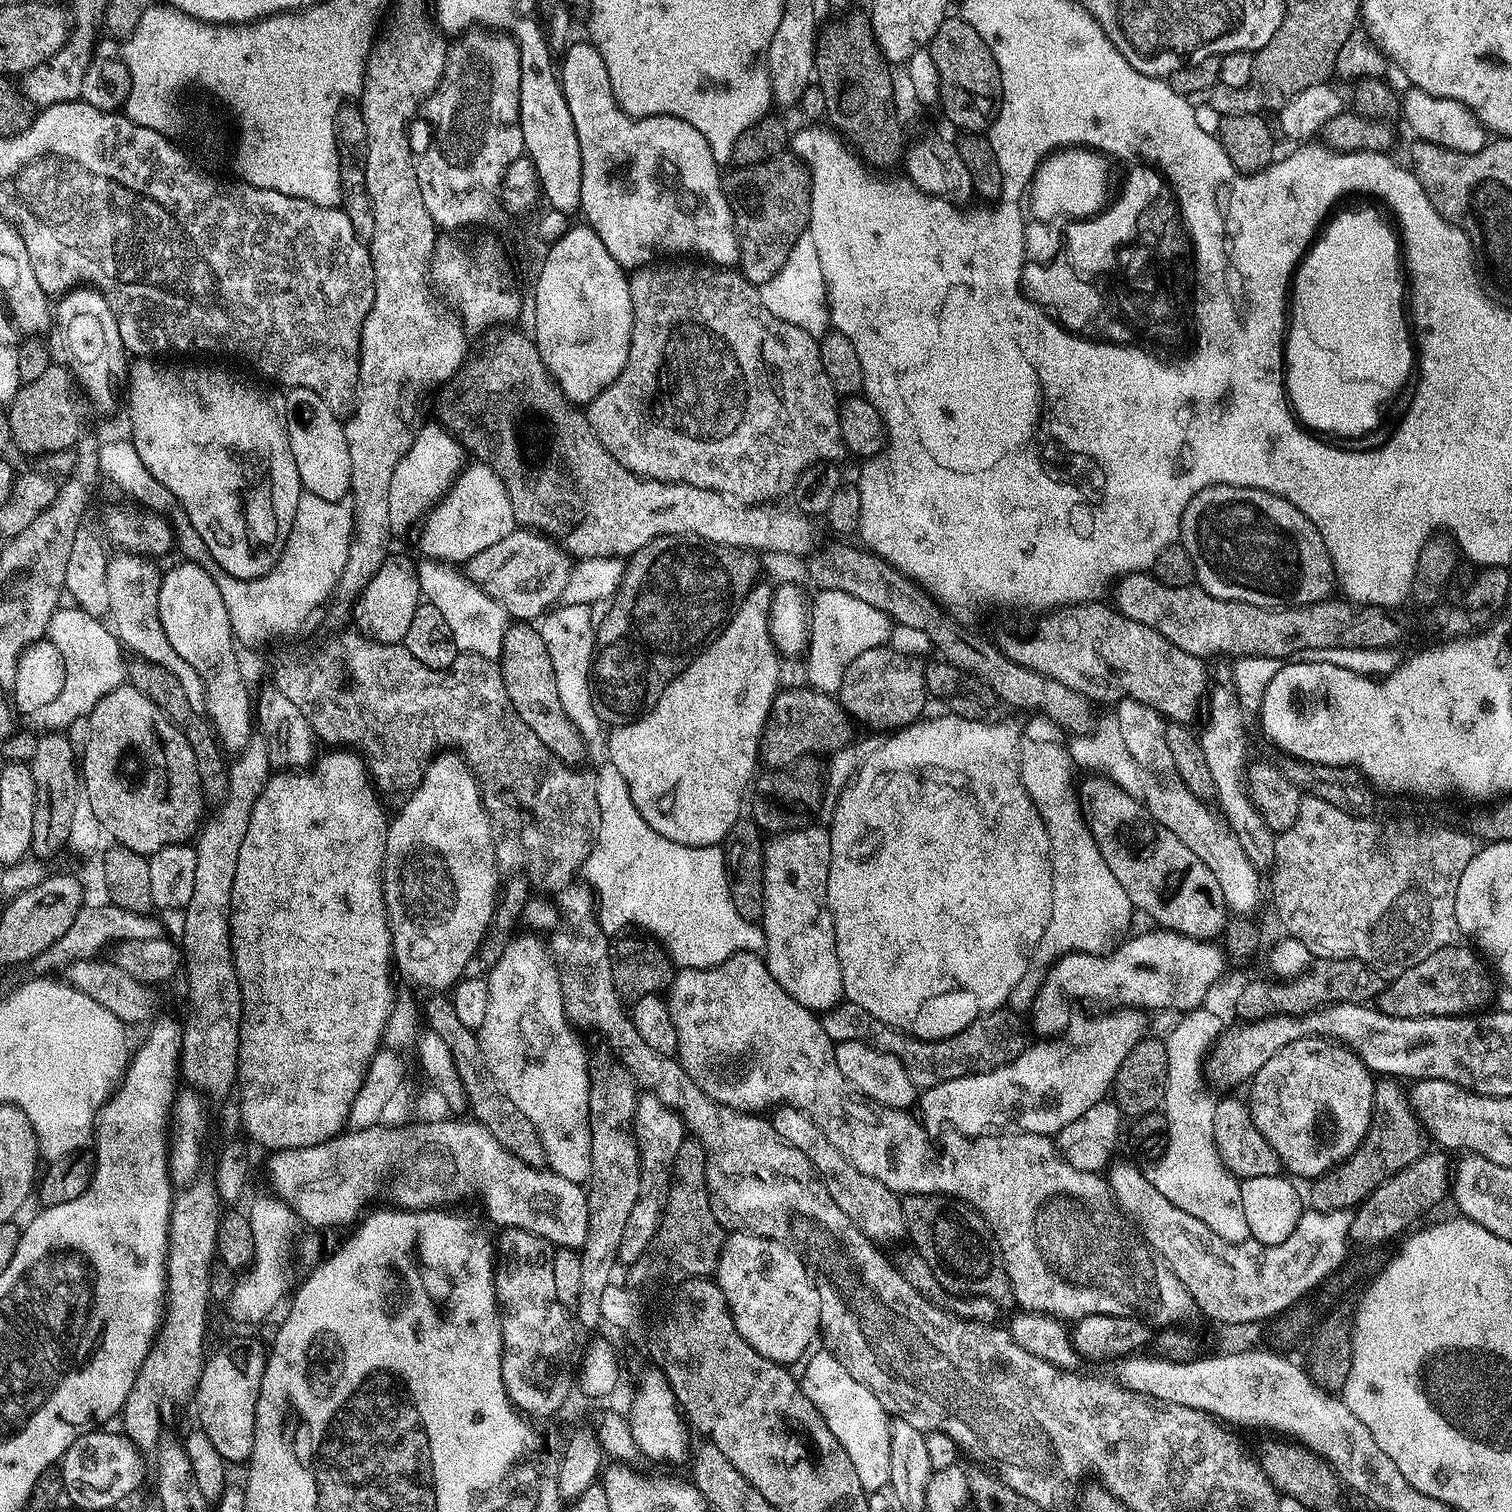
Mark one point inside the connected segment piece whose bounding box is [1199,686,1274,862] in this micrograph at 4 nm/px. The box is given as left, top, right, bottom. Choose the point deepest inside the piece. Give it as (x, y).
(1223, 742)

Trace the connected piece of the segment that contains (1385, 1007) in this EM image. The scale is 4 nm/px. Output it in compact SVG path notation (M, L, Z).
M1453 942L1442 950L1434 950L1430 958L1422 958L1422 962L1403 969L1397 975L1400 977L1393 984L1391 981L1380 993L1378 997L1380 1011L1391 1016L1410 1018L1411 1016L1463 1016L1487 1009L1489 1007L1487 1004L1492 1000L1494 976L1489 965L1471 947L1468 948L1463 948L1460 942Z

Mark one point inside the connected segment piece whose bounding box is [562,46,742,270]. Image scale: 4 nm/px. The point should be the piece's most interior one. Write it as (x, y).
(650, 184)

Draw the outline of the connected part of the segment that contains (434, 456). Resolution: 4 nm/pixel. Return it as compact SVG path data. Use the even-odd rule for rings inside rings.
M427 424L417 431L414 446L410 446L406 454L402 454L390 477L390 530L396 538L400 538L411 524L419 525L426 513L441 503L440 452L456 452L462 448L460 441L443 424Z

